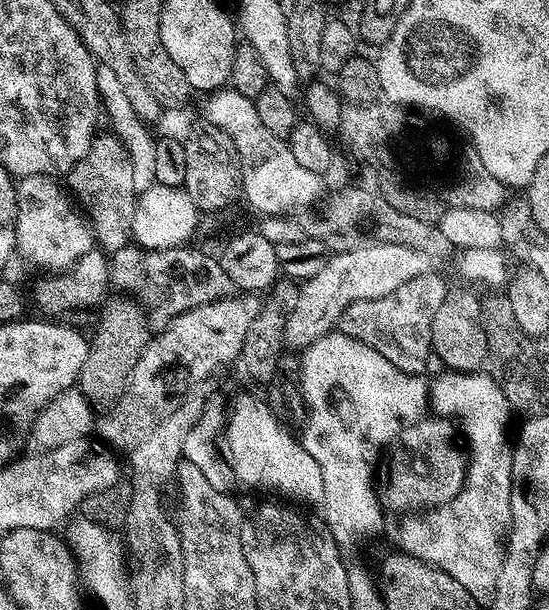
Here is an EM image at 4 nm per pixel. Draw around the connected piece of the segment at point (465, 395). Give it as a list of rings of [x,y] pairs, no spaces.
[[[444,369],[441,372],[430,383],[430,407],[436,410],[433,412],[437,416],[464,419],[462,431],[468,434],[464,486],[443,505],[409,514],[405,518],[409,519],[400,527],[399,550],[450,573],[455,579],[462,580],[465,587],[480,593],[483,587],[492,583],[493,568],[498,563],[502,535],[496,530],[500,523],[509,522],[512,447],[510,437],[508,439],[508,418],[513,417],[514,411],[487,370]]]

